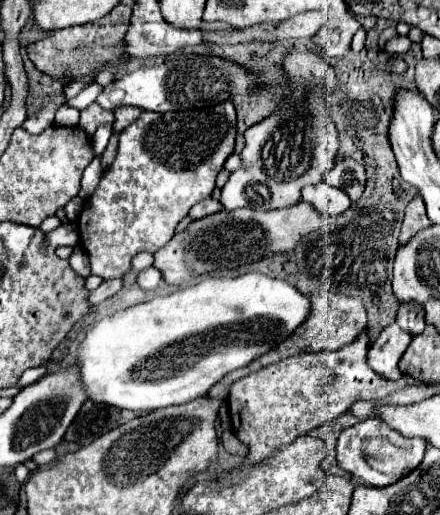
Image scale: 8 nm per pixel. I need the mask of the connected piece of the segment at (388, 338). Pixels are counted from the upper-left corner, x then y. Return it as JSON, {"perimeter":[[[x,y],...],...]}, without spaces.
{"perimeter":[[[392,322],[390,326],[386,326],[380,332],[376,342],[370,346],[368,364],[380,376],[390,378],[390,380],[398,380],[402,376],[402,372],[398,368],[398,362],[400,362],[400,358],[406,352],[410,342],[412,342],[412,336],[408,332],[404,332],[398,326],[398,322]]]}

